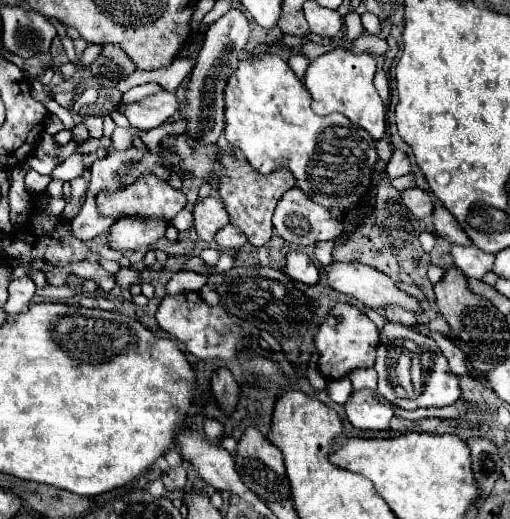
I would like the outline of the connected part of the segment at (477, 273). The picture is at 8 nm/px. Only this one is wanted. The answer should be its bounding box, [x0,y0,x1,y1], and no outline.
[452,245,494,279]

